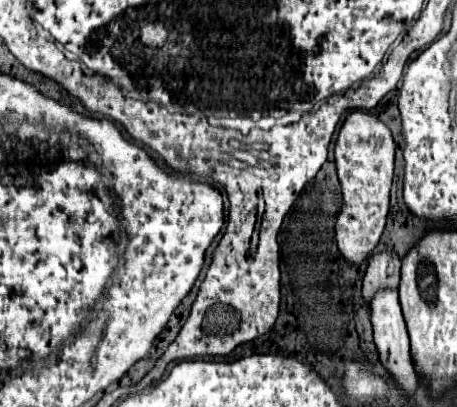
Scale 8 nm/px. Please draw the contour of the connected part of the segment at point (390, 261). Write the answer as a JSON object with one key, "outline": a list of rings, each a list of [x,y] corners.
{"outline":[[[378,252],[370,256],[362,284],[364,302],[370,304],[374,294],[380,290],[386,288],[398,290],[398,284],[400,284],[400,258],[394,252]]]}

